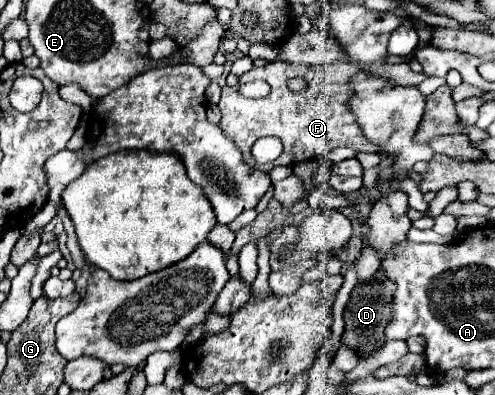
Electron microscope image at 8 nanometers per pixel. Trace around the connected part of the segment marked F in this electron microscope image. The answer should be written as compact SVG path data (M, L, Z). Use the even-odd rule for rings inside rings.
M268 62L266 66L252 68L252 72L240 76L240 84L252 80L266 80L272 86L272 92L264 100L250 100L238 94L238 88L224 86L222 98L218 102L218 108L222 112L222 120L218 122L218 126L240 148L244 162L262 172L270 172L274 166L292 166L314 160L308 156L322 158L338 146L348 146L356 152L376 152L376 148L368 144L364 132L360 132L356 116L352 116L352 110L348 108L348 80L352 80L354 74L356 66L342 62L328 66L296 66L286 62ZM294 76L300 76L308 82L306 90L300 94L290 92L286 86L288 78ZM262 136L276 136L284 146L280 158L276 158L272 164L256 164L250 154L252 144Z

